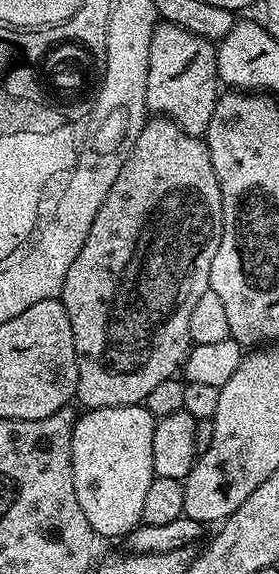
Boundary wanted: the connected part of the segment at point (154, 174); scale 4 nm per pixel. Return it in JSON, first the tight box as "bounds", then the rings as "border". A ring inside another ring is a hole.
{"bounds":[60,117,222,408],"border":[[[165,117],[147,118],[146,126],[142,131],[134,136],[134,147],[126,156],[124,165],[120,169],[120,174],[116,176],[116,181],[112,181],[112,189],[108,189],[108,197],[104,197],[104,205],[100,205],[100,213],[96,213],[96,221],[92,221],[92,229],[88,229],[88,241],[84,241],[84,249],[80,249],[80,253],[76,253],[76,261],[72,261],[72,265],[68,269],[68,273],[64,277],[64,285],[62,286],[62,294],[60,296],[64,309],[68,313],[68,321],[72,321],[72,337],[74,338],[74,348],[76,349],[76,357],[78,358],[78,393],[77,402],[82,402],[83,408],[92,407],[132,407],[141,404],[148,397],[148,393],[152,393],[155,385],[160,385],[160,381],[165,379],[173,379],[179,374],[180,368],[186,362],[186,354],[192,346],[190,342],[190,334],[188,333],[188,321],[192,317],[192,308],[196,305],[196,301],[200,301],[201,295],[205,291],[210,290],[210,270],[212,269],[212,257],[216,257],[216,249],[220,245],[220,237],[222,236],[222,194],[220,193],[220,185],[216,181],[216,169],[212,169],[212,161],[210,154],[206,148],[205,142],[199,136],[184,133],[184,129],[180,129],[170,119]]]}

